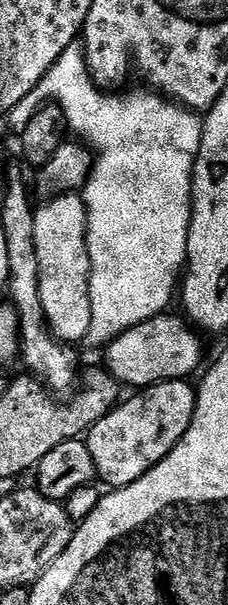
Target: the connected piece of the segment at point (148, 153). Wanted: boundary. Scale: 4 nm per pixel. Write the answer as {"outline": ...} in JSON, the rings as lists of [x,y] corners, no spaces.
{"outline":[[[80,42],[73,43],[65,52],[63,57],[45,75],[45,80],[40,83],[32,93],[34,100],[41,105],[52,101],[56,106],[63,109],[63,113],[69,122],[69,130],[80,142],[84,143],[90,151],[95,153],[93,161],[93,172],[85,183],[83,198],[85,200],[85,212],[87,213],[87,249],[91,261],[91,277],[89,278],[89,296],[91,297],[91,329],[87,340],[88,346],[104,349],[108,347],[115,337],[119,337],[127,329],[139,325],[143,321],[153,319],[157,315],[166,314],[169,302],[174,302],[175,292],[179,287],[179,280],[187,267],[187,237],[189,236],[189,222],[193,212],[193,166],[199,153],[199,145],[203,137],[203,119],[196,111],[191,111],[181,104],[170,101],[166,96],[152,90],[129,91],[126,95],[121,93],[110,93],[102,89],[95,82],[91,74],[89,62],[85,59],[85,49]]]}

